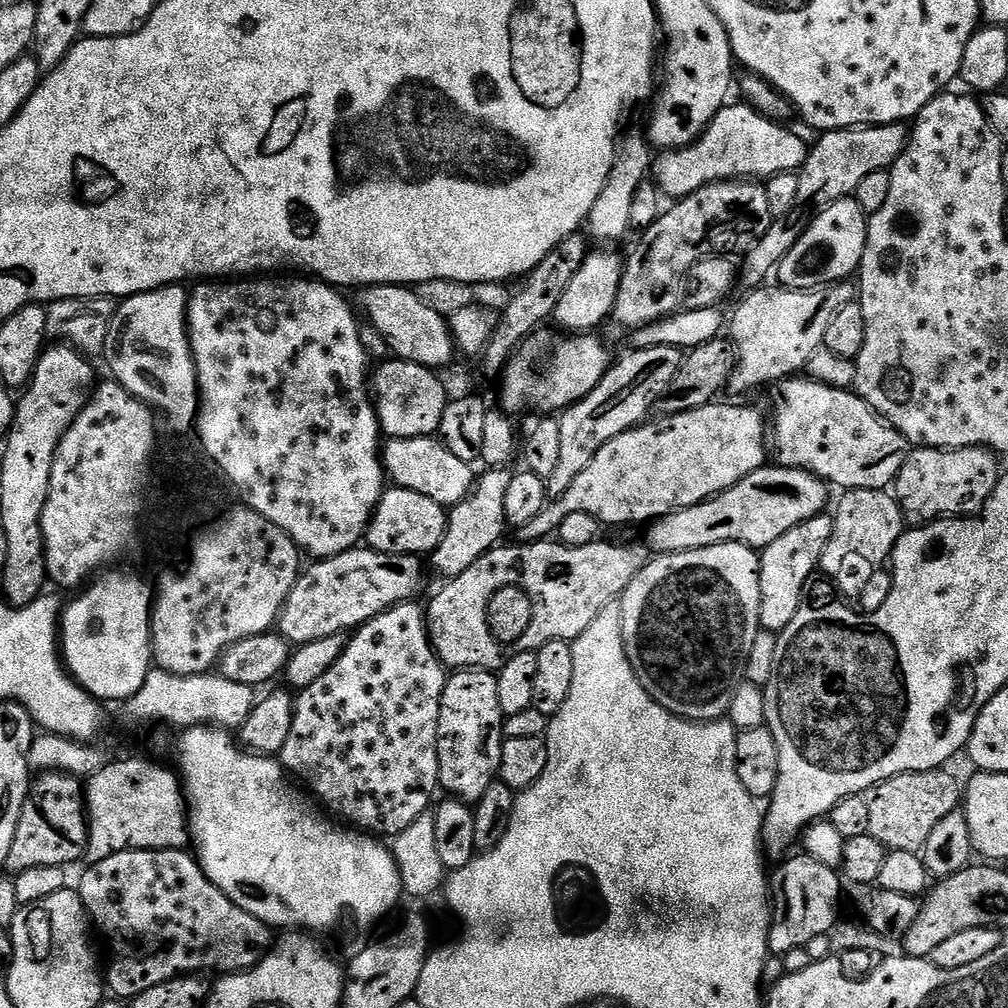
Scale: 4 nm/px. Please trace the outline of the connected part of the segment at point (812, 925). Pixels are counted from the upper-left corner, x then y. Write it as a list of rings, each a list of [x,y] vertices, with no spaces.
[[[807,854],[799,855],[789,855],[783,861],[785,864],[770,876],[770,892],[775,907],[777,904],[784,908],[784,913],[777,915],[772,921],[772,931],[768,933],[768,951],[781,958],[790,950],[812,946],[819,936],[827,937],[838,923],[836,911],[840,908],[842,880],[837,869],[822,866],[822,862]]]

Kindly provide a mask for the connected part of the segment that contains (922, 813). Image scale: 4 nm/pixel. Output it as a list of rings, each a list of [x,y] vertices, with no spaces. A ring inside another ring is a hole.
[[[931,768],[925,772],[904,772],[882,781],[867,793],[866,806],[870,809],[868,835],[894,852],[920,852],[934,826],[956,810],[961,800],[961,781],[959,784],[948,770]]]

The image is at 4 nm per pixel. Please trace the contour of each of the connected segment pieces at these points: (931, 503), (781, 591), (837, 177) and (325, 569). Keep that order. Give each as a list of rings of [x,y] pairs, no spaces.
[[[923,446],[917,447],[915,450],[909,451],[906,462],[902,466],[902,470],[896,475],[894,481],[894,495],[896,501],[900,504],[900,509],[903,510],[905,517],[916,519],[916,522],[931,522],[941,518],[971,518],[983,509],[984,503],[992,496],[993,490],[996,488],[997,482],[1002,475],[1002,469],[998,461],[997,453],[991,448],[926,448]]]
[[[828,514],[810,518],[794,526],[794,530],[786,530],[778,542],[770,542],[770,546],[759,553],[760,626],[763,631],[779,634],[794,622],[794,614],[798,614],[798,606],[804,601],[810,581],[817,575],[824,548],[832,537],[832,522],[833,517]]]
[[[903,123],[899,124],[877,124],[870,128],[843,128],[842,130],[838,130],[837,132],[826,132],[823,133],[819,137],[820,141],[815,145],[814,143],[811,145],[808,157],[804,159],[803,168],[799,169],[798,175],[800,181],[798,182],[798,190],[800,191],[799,201],[794,205],[794,207],[790,210],[790,214],[786,214],[785,216],[773,219],[772,225],[770,226],[770,230],[766,230],[766,234],[762,234],[762,238],[758,241],[758,243],[751,245],[747,249],[748,257],[745,258],[744,264],[742,260],[742,284],[745,284],[745,289],[755,290],[761,285],[765,283],[764,280],[768,275],[775,273],[777,269],[779,269],[780,263],[782,262],[782,258],[786,258],[786,254],[790,254],[790,250],[794,250],[794,242],[798,242],[798,238],[802,238],[802,234],[806,234],[806,230],[812,225],[813,219],[820,215],[824,209],[831,206],[833,202],[836,200],[843,200],[845,198],[851,197],[858,190],[858,185],[860,185],[864,179],[870,174],[874,174],[875,172],[882,172],[888,169],[891,169],[892,163],[897,160],[898,157],[904,153],[904,147],[908,144],[908,137],[910,135],[909,129],[905,127]]]
[[[357,546],[337,556],[317,559],[313,563],[316,565],[301,575],[284,604],[278,631],[294,646],[351,633],[394,605],[415,601],[416,595],[424,588],[423,563],[425,561],[419,556],[376,552],[367,546]]]

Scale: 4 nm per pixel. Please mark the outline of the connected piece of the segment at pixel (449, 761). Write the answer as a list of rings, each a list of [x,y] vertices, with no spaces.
[[[466,668],[451,673],[442,690],[442,702],[438,710],[438,774],[440,775],[440,788],[449,797],[463,800],[469,806],[475,806],[490,790],[490,786],[497,783],[502,762],[502,746],[505,742],[504,711],[498,706],[498,682],[496,672],[482,668]]]

